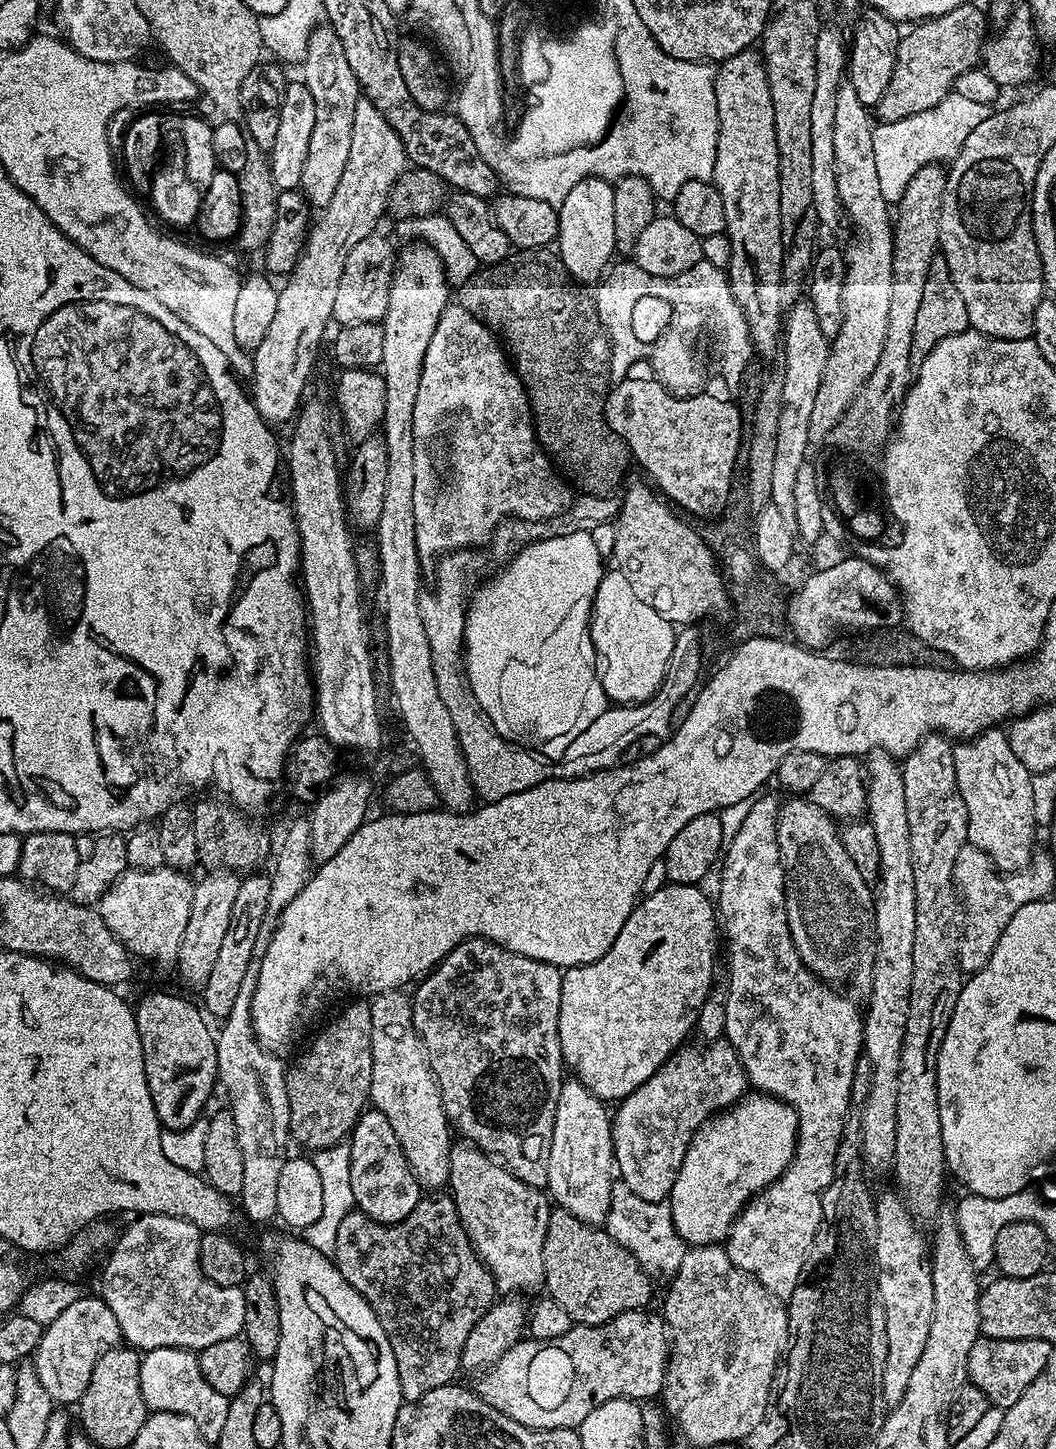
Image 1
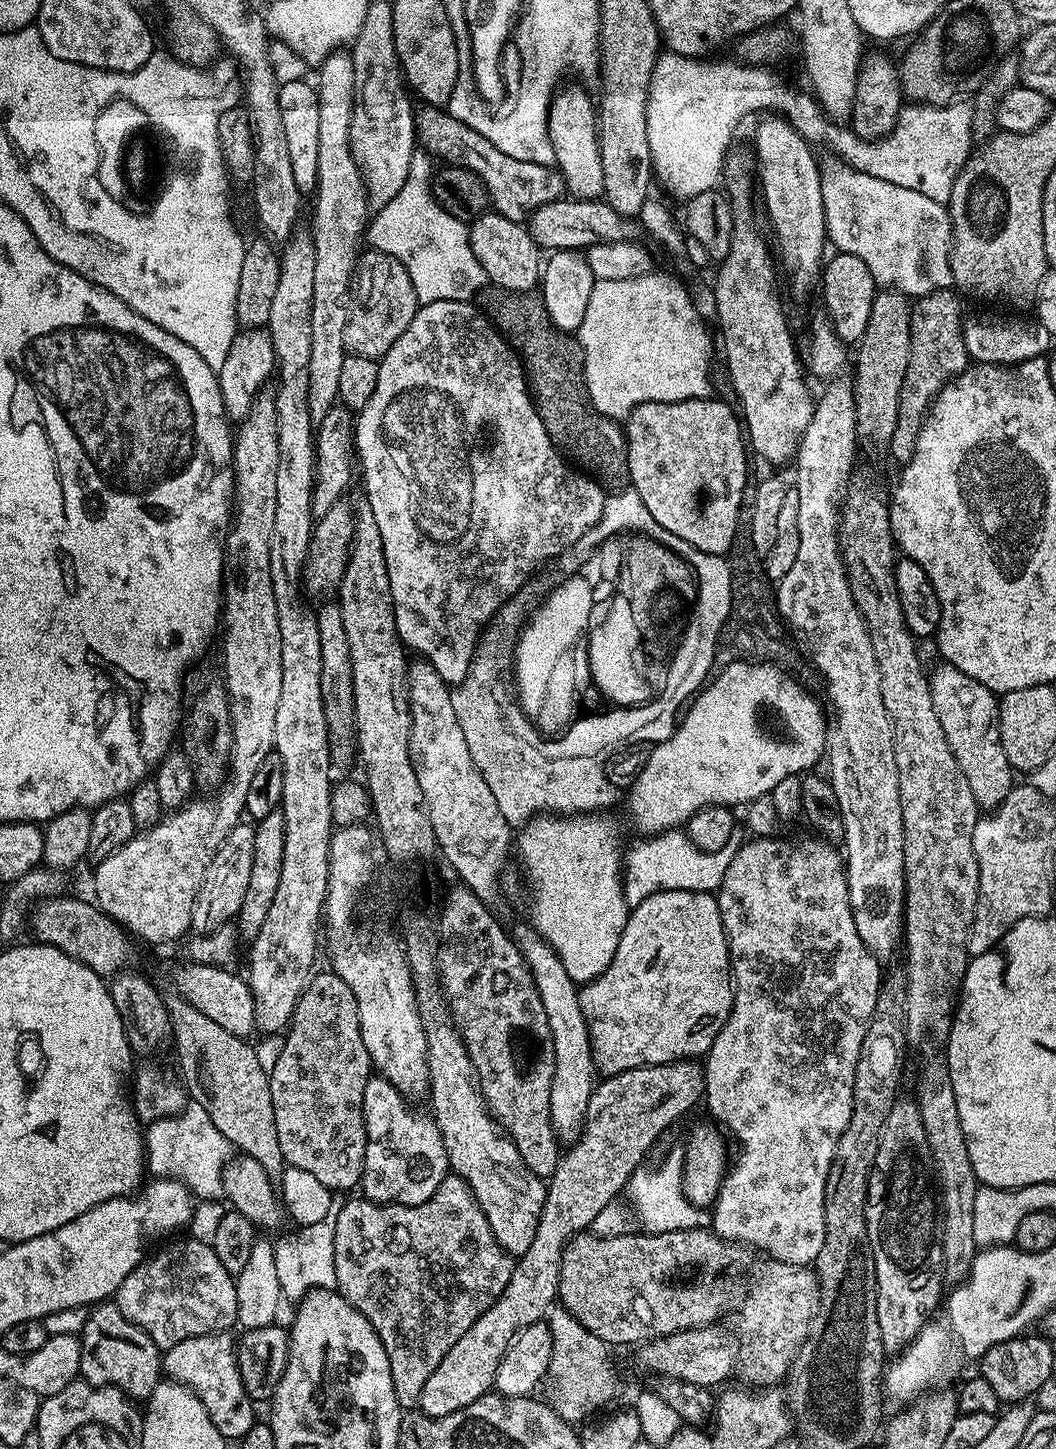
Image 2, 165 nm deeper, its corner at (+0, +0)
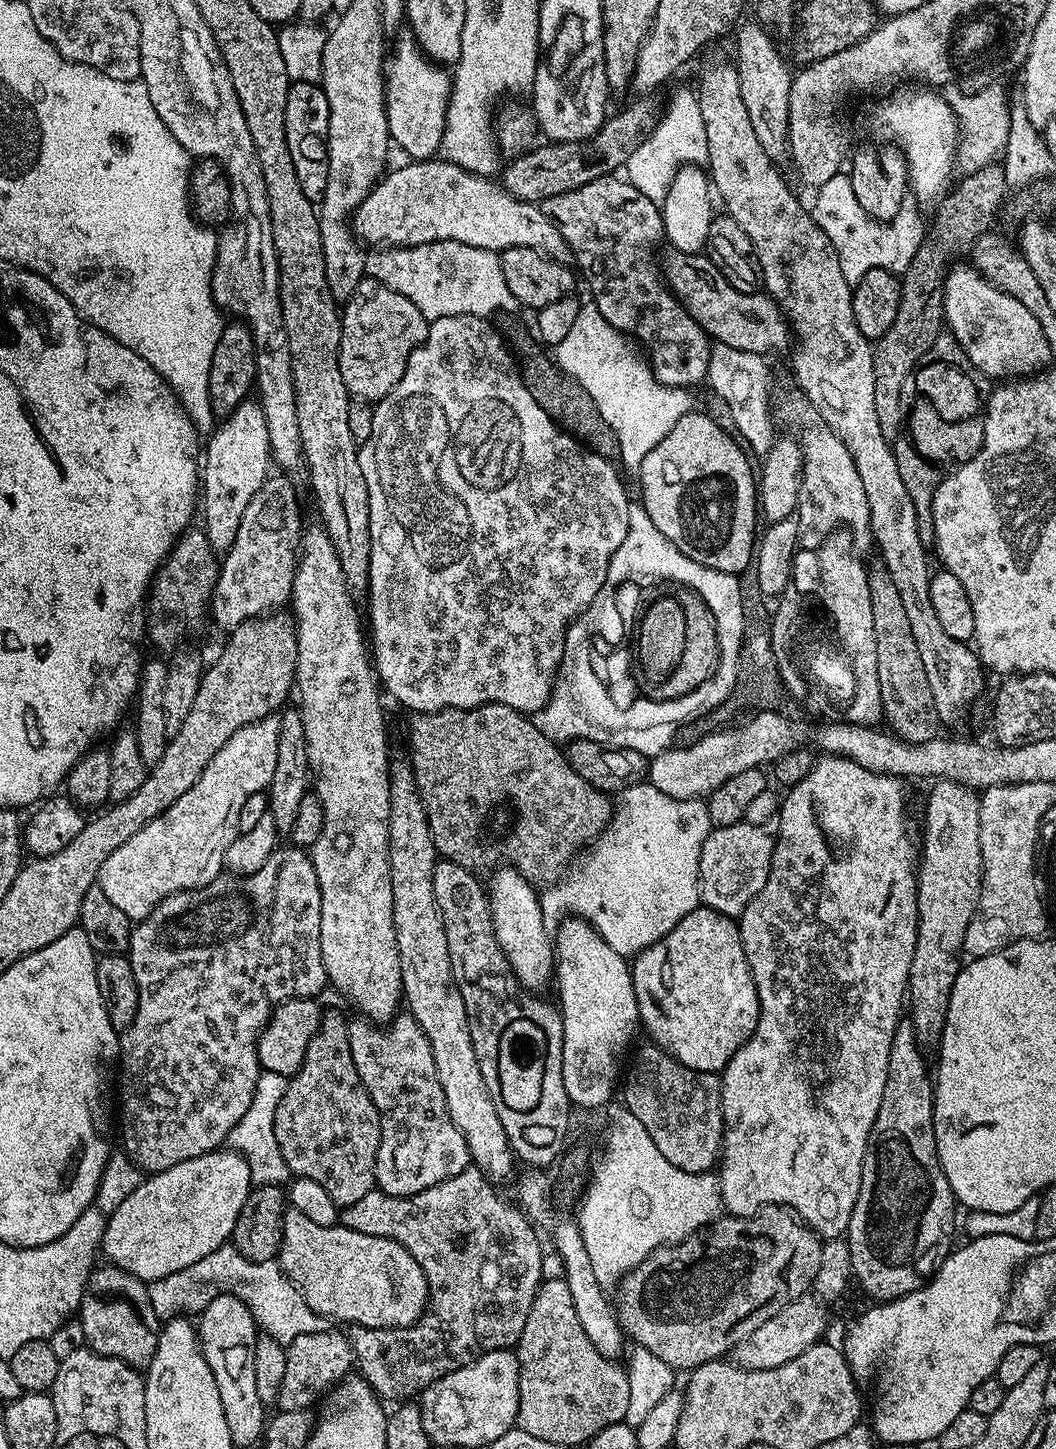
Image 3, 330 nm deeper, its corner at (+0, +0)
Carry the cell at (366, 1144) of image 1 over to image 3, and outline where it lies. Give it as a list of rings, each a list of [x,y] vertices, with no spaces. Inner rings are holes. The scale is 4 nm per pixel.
[[[411,1014],[399,1015],[387,1030],[368,1022],[360,1023],[364,1024],[349,1023],[348,1037],[360,1083],[368,1087],[370,1098],[380,1115],[376,1188],[391,1196],[413,1196],[469,1167],[470,1157],[466,1138],[450,1118],[446,1094],[442,1094],[442,1086],[438,1082],[430,1042],[416,1019]]]

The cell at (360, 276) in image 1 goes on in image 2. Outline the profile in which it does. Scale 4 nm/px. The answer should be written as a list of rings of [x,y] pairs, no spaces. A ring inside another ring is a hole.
[[[375,250],[365,251],[358,261],[358,275],[354,281],[354,303],[350,322],[346,322],[345,349],[351,355],[379,361],[381,356],[387,355],[394,342],[402,338],[416,314],[417,307],[414,282],[410,282],[406,266],[402,266],[398,258],[390,258],[390,254]]]

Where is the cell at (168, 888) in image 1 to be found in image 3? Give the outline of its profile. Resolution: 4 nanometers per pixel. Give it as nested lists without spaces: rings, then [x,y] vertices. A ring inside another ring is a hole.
[[[236,736],[236,740],[230,737],[204,767],[204,772],[194,782],[194,786],[190,786],[190,790],[182,794],[182,798],[178,798],[158,818],[142,826],[142,830],[138,830],[138,834],[134,834],[130,842],[122,842],[122,846],[118,846],[118,850],[114,850],[114,854],[110,854],[106,862],[102,862],[98,884],[105,891],[106,897],[132,922],[147,920],[164,900],[174,894],[204,888],[219,877],[216,875],[220,868],[222,872],[225,867],[226,850],[238,834],[239,810],[245,805],[248,796],[265,791],[268,783],[277,779],[278,740],[272,740],[272,752],[268,752],[264,760],[252,760],[252,764],[248,764],[244,756],[248,756],[248,752],[244,752],[244,736]]]

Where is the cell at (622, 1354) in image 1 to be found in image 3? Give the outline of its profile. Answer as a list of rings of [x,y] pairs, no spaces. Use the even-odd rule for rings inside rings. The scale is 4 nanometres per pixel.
[[[805,1294],[778,1310],[770,1322],[762,1322],[754,1334],[739,1340],[734,1349],[734,1363],[746,1370],[774,1370],[774,1366],[786,1366],[790,1358],[798,1358],[802,1350],[814,1346],[823,1337],[820,1335],[824,1332],[824,1316],[819,1306],[815,1295]]]

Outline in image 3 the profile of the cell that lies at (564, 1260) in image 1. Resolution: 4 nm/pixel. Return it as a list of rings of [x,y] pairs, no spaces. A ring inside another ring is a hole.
[[[765,1206],[756,1213],[755,1216],[733,1216],[725,1215],[723,1218],[717,1218],[706,1228],[700,1229],[692,1236],[685,1237],[684,1240],[678,1240],[671,1244],[666,1244],[662,1248],[656,1248],[645,1257],[641,1264],[635,1268],[629,1268],[623,1273],[624,1281],[620,1284],[620,1293],[614,1296],[614,1313],[623,1334],[629,1341],[632,1340],[643,1351],[654,1354],[654,1358],[662,1358],[673,1370],[691,1370],[697,1368],[699,1364],[705,1364],[711,1360],[719,1360],[725,1355],[724,1351],[735,1349],[739,1340],[744,1340],[754,1330],[762,1326],[762,1322],[770,1322],[778,1310],[782,1310],[790,1302],[794,1302],[798,1297],[805,1295],[809,1291],[810,1281],[815,1272],[820,1268],[820,1253],[822,1244],[814,1235],[811,1228],[805,1226],[791,1211],[785,1210],[780,1206]]]

